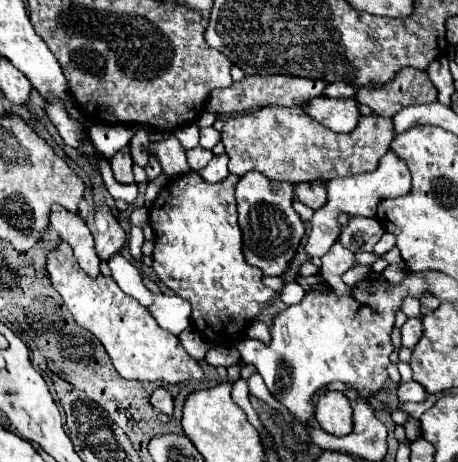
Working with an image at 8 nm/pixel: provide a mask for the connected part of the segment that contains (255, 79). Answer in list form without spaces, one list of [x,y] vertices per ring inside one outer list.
[[[252,75],[246,76],[240,82],[234,82],[228,88],[214,90],[210,94],[210,100],[206,104],[208,112],[218,112],[218,114],[236,114],[242,110],[252,110],[252,108],[262,108],[262,106],[302,106],[310,102],[312,98],[320,96],[322,90],[326,88],[324,80],[308,80],[292,75]]]

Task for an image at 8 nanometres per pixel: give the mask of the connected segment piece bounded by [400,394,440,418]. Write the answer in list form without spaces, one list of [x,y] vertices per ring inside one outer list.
[[[430,394],[424,402],[420,402],[420,404],[412,404],[412,402],[408,402],[408,404],[400,404],[400,410],[404,410],[404,412],[408,412],[412,418],[420,418],[426,410],[430,410],[430,406],[434,406],[434,402],[440,398],[440,394]]]

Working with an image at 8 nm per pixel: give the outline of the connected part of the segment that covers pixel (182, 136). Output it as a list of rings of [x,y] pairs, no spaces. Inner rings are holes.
[[[188,124],[184,128],[178,128],[176,130],[176,138],[182,142],[182,146],[188,150],[188,148],[194,148],[198,146],[200,142],[200,128],[196,124]]]

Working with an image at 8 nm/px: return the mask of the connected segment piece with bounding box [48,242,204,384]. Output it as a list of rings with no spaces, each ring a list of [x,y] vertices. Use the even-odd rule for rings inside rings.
[[[64,242],[60,244],[58,252],[64,256],[64,260],[58,260],[56,252],[48,254],[48,274],[52,286],[62,294],[74,320],[102,342],[122,378],[138,382],[160,380],[166,384],[180,384],[188,380],[200,380],[204,376],[200,364],[182,348],[180,340],[168,330],[162,330],[150,312],[134,298],[126,296],[110,276],[106,278],[100,274],[98,278],[90,278],[78,266],[70,246]]]

